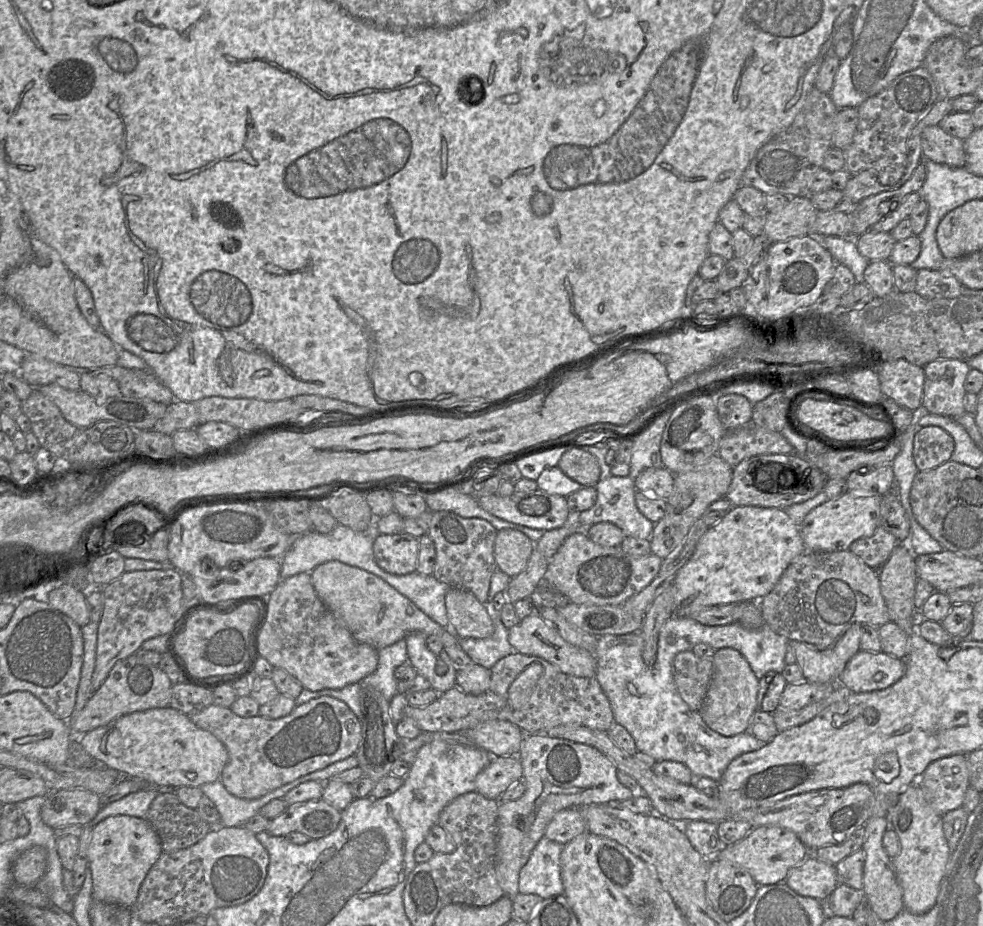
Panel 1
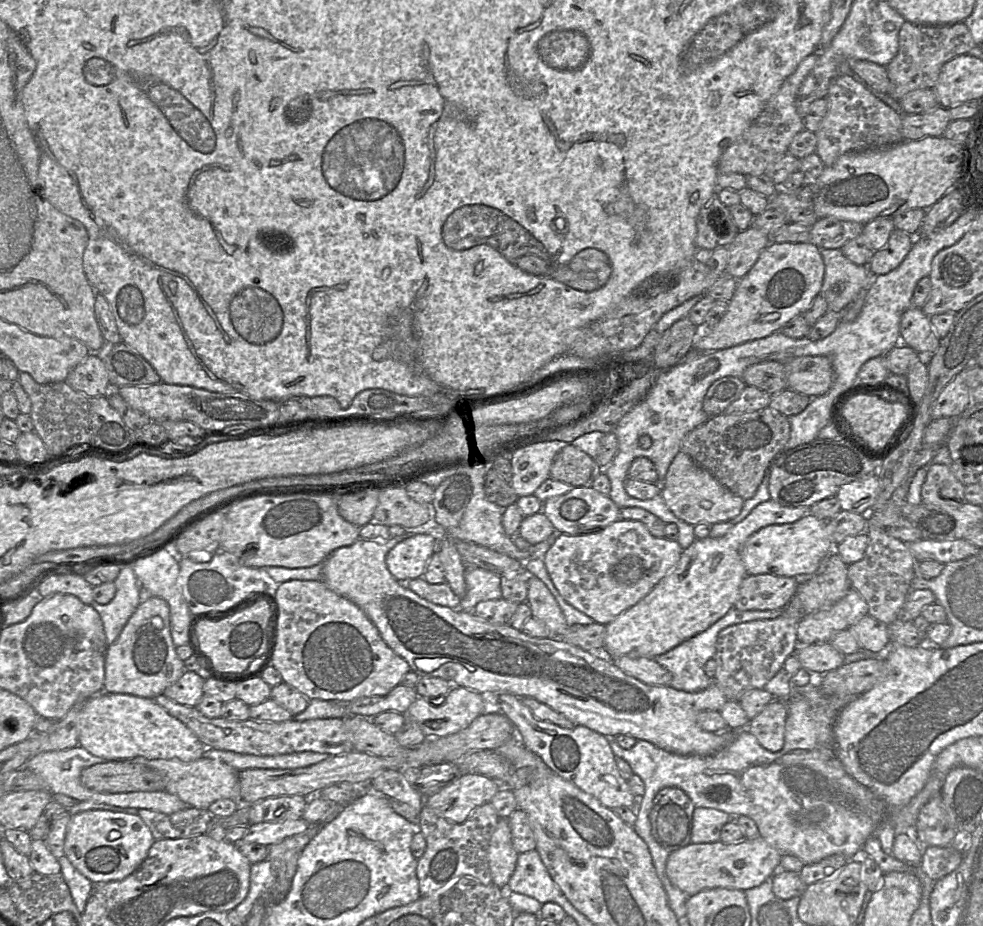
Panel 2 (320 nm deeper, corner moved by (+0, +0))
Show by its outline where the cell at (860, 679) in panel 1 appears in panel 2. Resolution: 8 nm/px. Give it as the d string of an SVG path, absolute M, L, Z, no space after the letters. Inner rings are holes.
M829 642L799 645L794 654L803 668L815 675L823 675L844 664L844 655Z

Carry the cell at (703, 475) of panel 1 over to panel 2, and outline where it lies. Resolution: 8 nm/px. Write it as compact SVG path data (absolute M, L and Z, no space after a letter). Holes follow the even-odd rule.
M682 451L674 457L660 485L667 507L677 518L692 526L727 522L740 514L745 502Z

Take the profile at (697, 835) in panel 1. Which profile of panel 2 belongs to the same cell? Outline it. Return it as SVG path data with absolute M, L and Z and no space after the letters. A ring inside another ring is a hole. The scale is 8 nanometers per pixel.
M695 807L691 843L714 843L720 840L722 827L732 816L713 808Z

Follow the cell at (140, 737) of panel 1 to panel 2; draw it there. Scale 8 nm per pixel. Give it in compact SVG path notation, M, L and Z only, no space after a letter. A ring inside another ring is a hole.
M106 692L82 704L78 716L78 746L107 761L144 757L191 762L203 757L206 749L187 726L153 699Z

